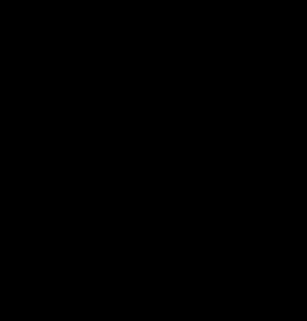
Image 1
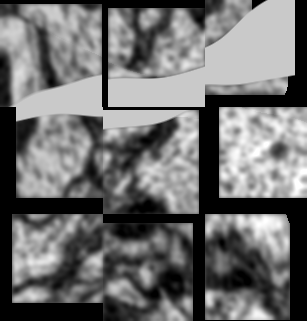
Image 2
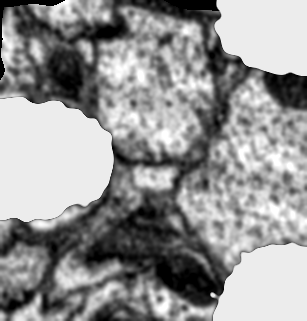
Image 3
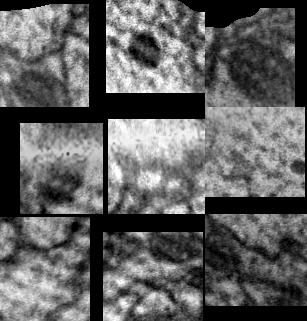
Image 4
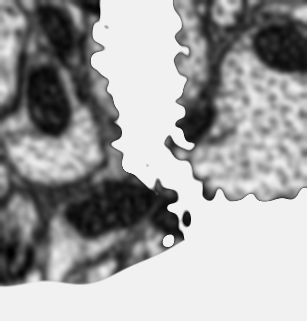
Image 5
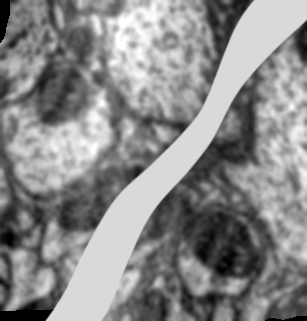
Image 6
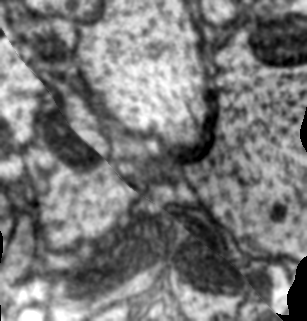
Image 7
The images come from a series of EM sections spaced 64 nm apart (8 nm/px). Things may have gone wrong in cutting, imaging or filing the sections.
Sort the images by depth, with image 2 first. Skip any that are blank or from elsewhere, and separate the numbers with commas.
2, 4, 3, 5, 6, 7

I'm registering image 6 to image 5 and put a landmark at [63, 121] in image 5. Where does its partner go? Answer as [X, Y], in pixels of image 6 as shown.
[74, 99]

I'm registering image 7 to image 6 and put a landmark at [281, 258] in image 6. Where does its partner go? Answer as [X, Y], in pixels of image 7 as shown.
[236, 241]

